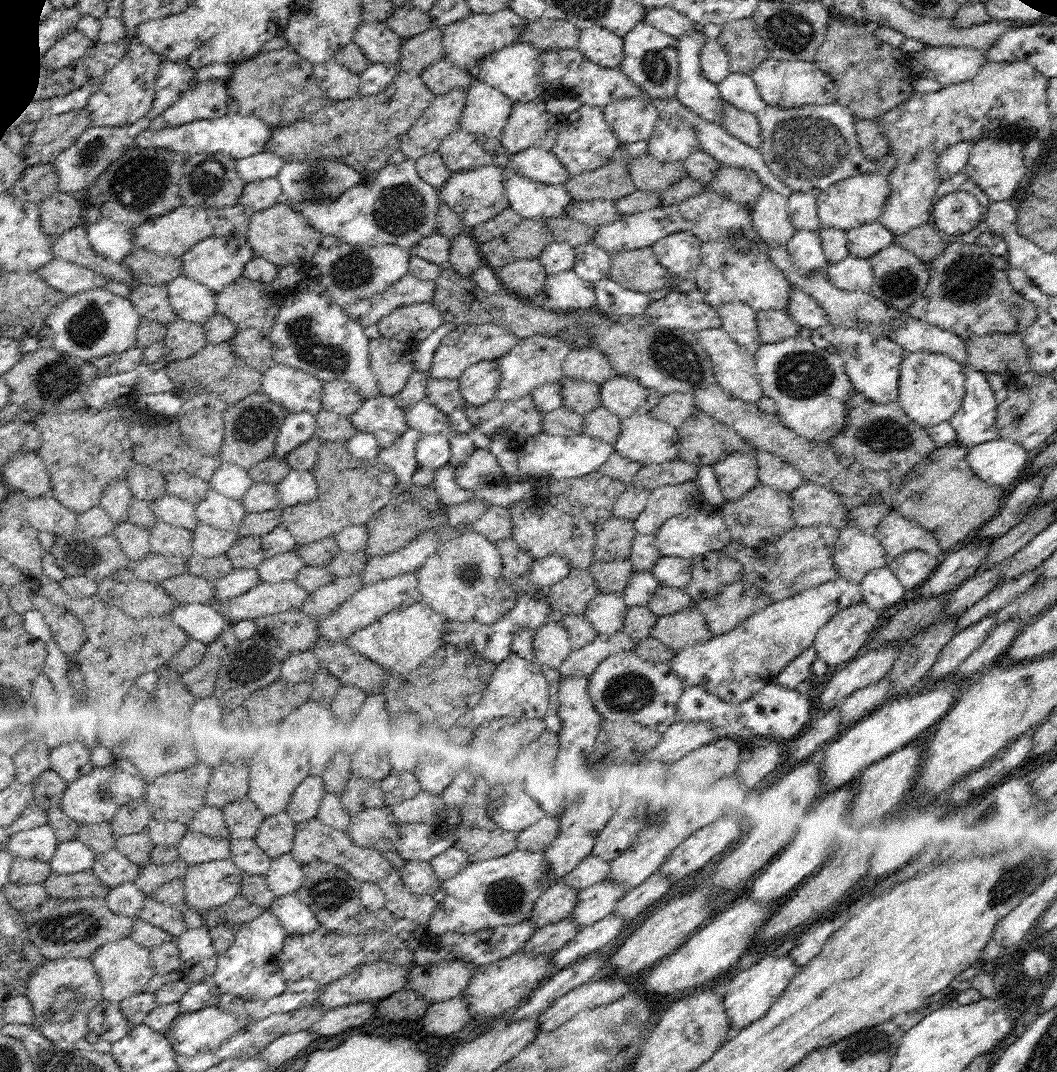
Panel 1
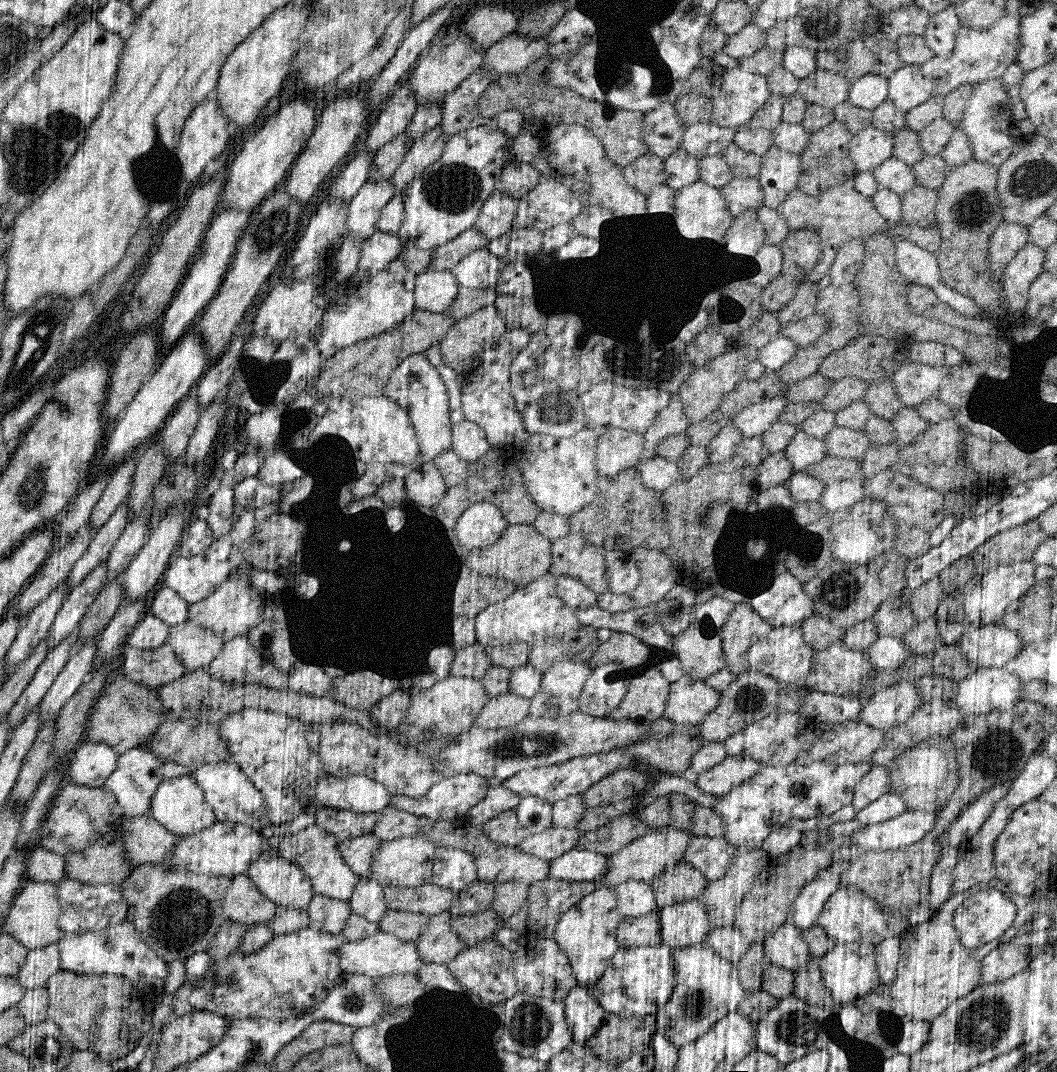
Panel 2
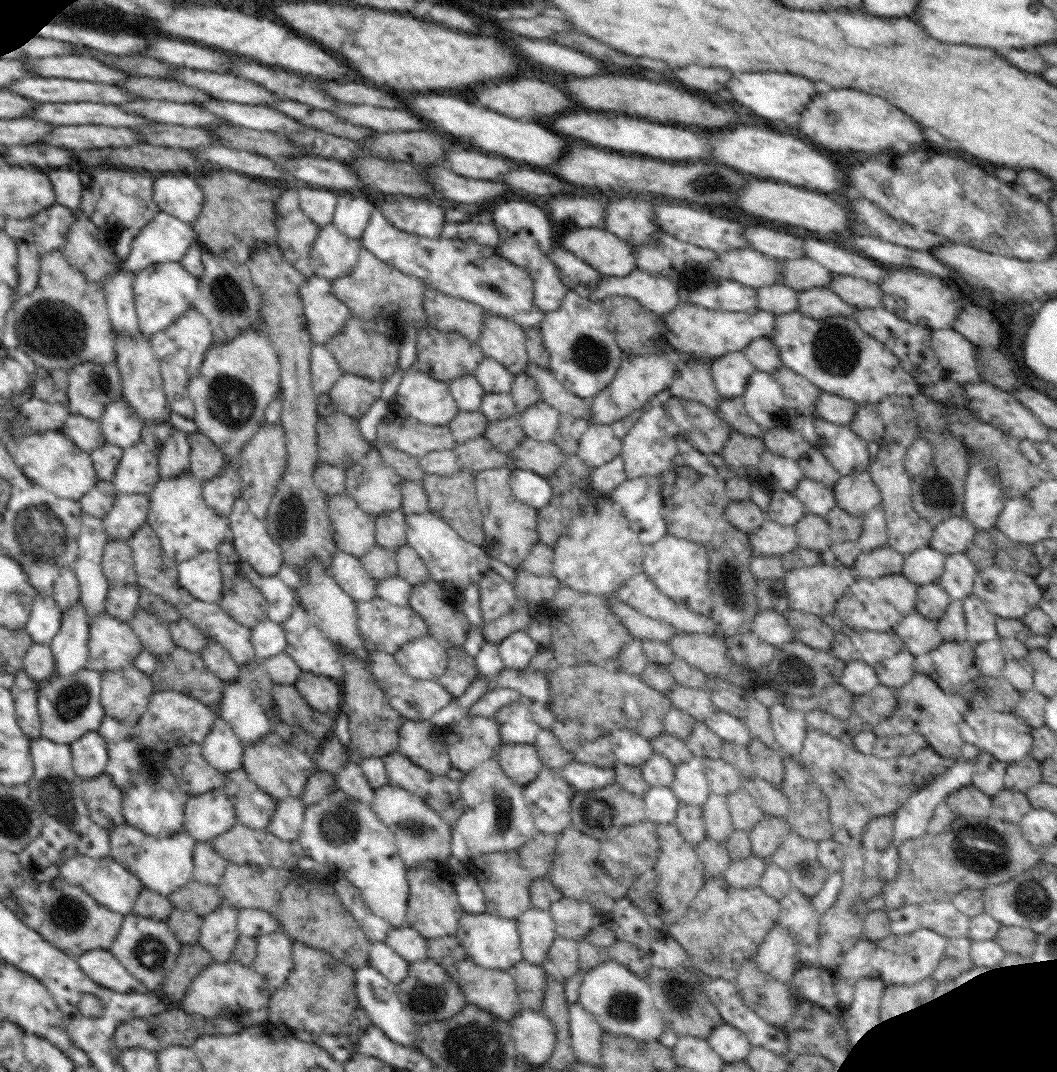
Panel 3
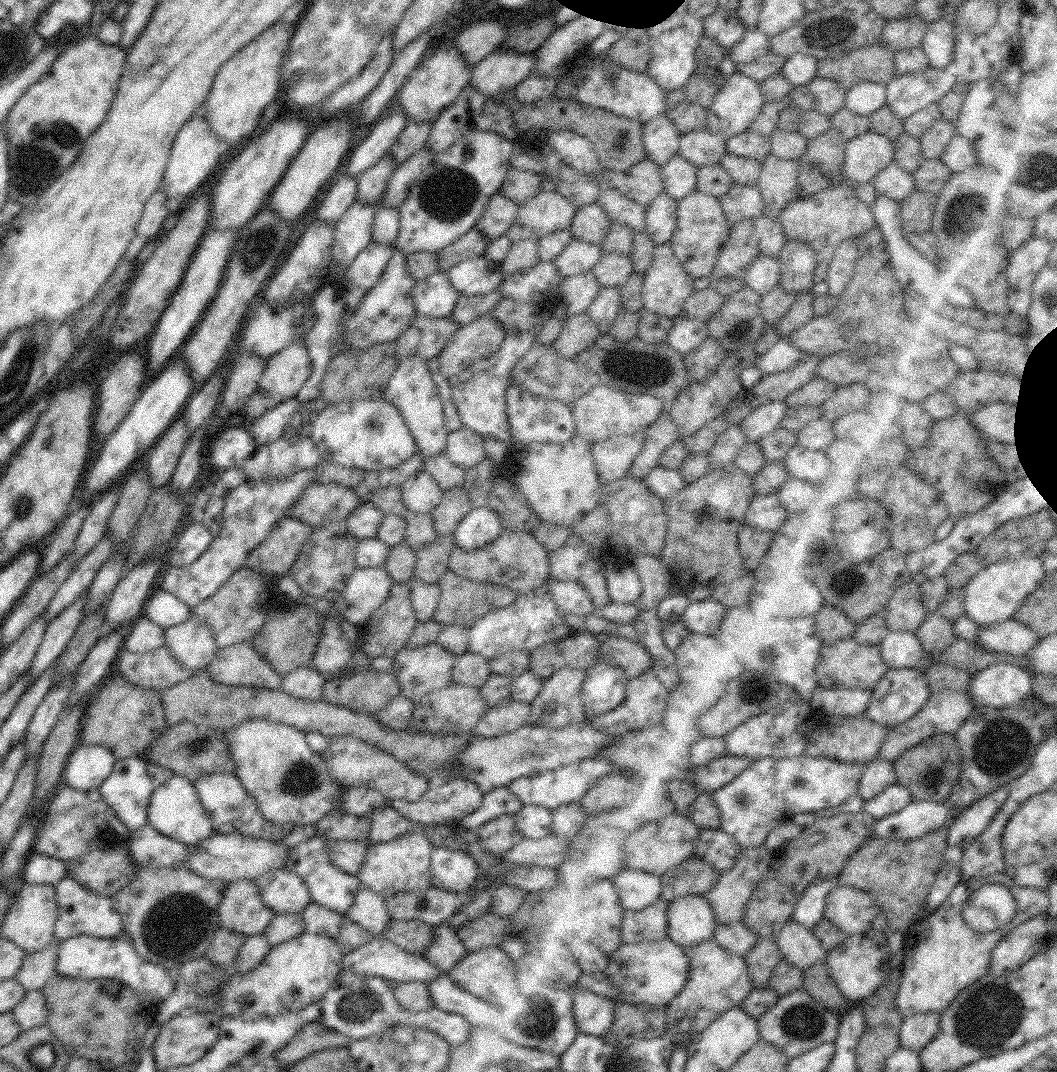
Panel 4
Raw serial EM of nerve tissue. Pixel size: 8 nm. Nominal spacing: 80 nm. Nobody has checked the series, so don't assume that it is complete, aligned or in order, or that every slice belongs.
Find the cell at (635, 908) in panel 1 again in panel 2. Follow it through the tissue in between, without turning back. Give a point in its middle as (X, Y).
(356, 174)

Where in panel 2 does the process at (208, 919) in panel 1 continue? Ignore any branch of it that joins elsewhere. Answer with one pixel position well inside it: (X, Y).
(707, 79)

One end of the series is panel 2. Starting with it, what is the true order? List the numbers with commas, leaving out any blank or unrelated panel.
2, 4, 3, 1

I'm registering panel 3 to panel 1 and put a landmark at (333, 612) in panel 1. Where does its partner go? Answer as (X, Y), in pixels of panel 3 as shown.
(701, 638)

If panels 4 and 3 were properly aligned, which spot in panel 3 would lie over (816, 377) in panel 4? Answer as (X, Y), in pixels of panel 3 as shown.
(780, 758)

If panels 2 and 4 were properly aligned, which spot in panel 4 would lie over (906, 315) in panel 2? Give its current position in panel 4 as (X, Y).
(905, 323)

